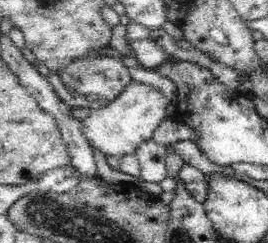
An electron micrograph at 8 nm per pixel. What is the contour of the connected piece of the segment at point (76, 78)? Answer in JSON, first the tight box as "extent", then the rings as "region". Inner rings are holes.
{"extent":[60,57,132,102],"region":[[[87,57],[65,68],[60,77],[71,94],[95,93],[106,102],[119,97],[132,83],[129,67],[117,57]]]}

